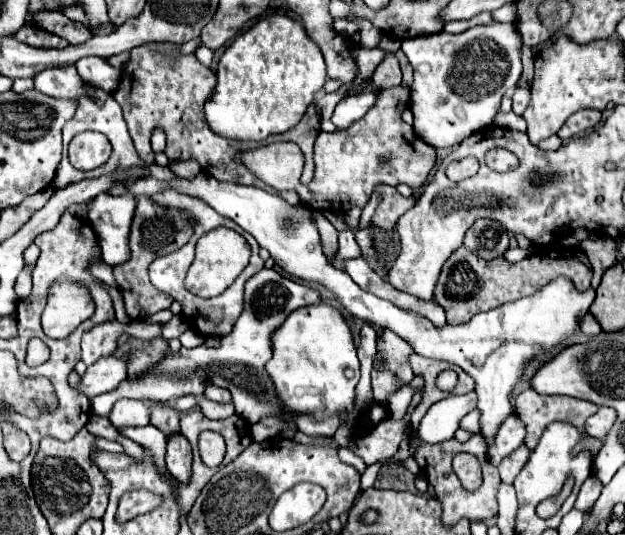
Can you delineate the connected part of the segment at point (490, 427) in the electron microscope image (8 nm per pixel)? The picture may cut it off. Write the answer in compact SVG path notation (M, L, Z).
M199 173L195 179L189 181L183 179L173 185L179 191L185 191L187 195L197 195L205 199L221 215L231 217L239 227L251 233L261 247L265 247L271 253L271 257L281 269L285 269L291 275L299 275L305 281L315 281L323 285L329 293L335 295L341 307L347 309L357 319L369 325L377 325L379 329L389 329L397 333L421 357L447 361L469 373L477 383L475 387L479 395L477 409L481 411L481 433L487 445L493 445L501 421L511 413L509 395L523 377L527 363L545 353L551 353L553 349L559 349L579 329L581 319L587 315L591 303L595 301L593 287L587 291L579 291L571 279L557 277L535 295L517 299L513 303L505 303L485 313L477 313L471 321L463 325L447 323L445 327L435 327L429 319L409 313L393 305L391 301L379 299L363 291L345 271L335 269L323 255L321 239L313 223L311 209L293 207L285 203L279 195L267 193L259 187L217 183L217 179L209 179L209 175L205 173Z

